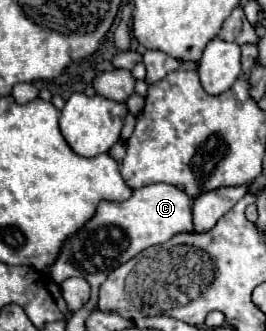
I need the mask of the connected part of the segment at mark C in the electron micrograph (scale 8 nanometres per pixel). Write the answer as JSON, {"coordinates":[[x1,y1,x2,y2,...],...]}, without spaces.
{"coordinates":[[151,184,145,188,137,188,133,190,133,196,123,202,101,202,97,214,87,222,87,226,83,226,65,242,57,262,49,268,49,274,57,284,71,276,87,278,93,288,91,304,95,306,99,286,117,266,125,264,149,246,163,244,179,232,193,230,191,206,193,202,185,194,185,190,171,184]]}

